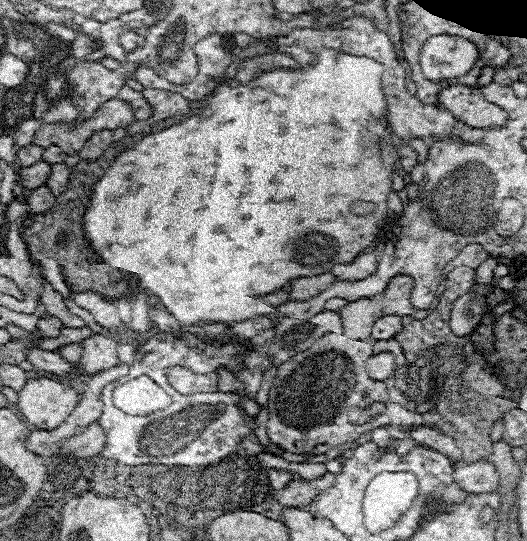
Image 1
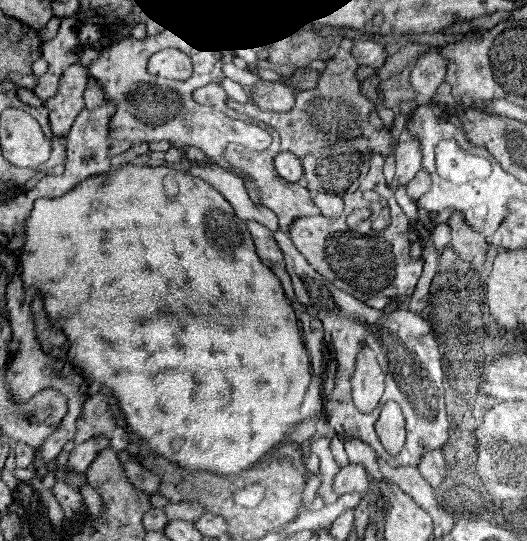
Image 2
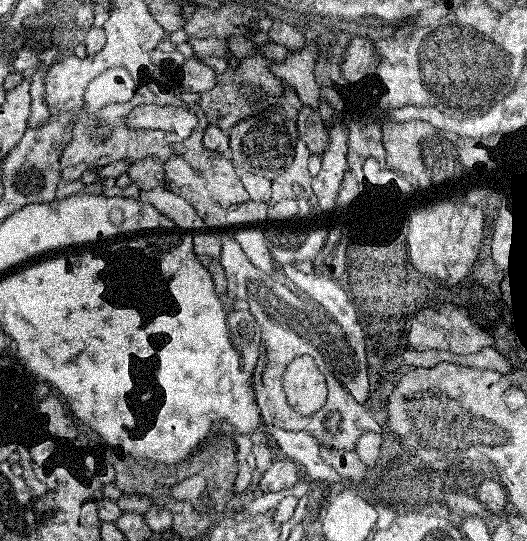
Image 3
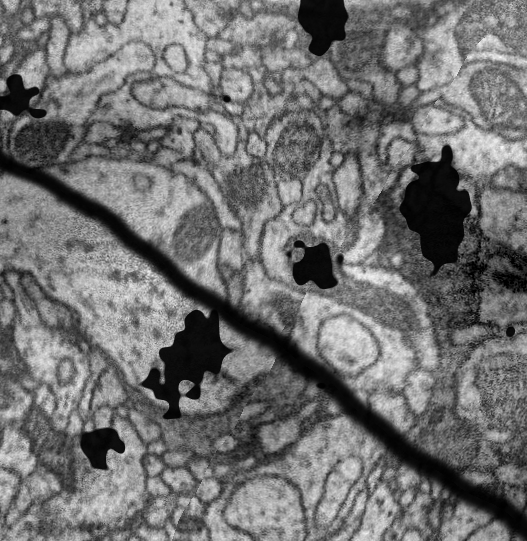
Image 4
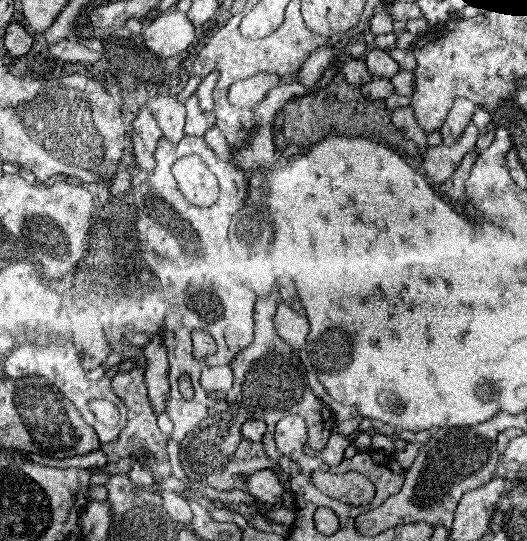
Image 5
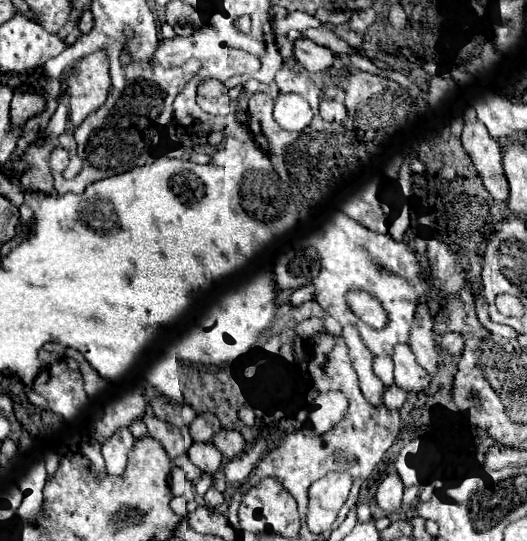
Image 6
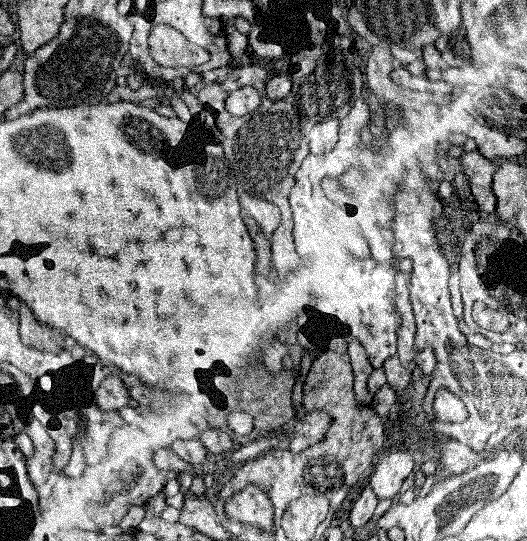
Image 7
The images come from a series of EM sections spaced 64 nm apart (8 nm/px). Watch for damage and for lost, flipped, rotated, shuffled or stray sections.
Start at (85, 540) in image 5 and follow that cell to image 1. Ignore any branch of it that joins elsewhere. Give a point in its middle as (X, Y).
(479, 478)

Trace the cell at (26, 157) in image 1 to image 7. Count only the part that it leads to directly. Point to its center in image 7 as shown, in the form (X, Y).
(167, 459)

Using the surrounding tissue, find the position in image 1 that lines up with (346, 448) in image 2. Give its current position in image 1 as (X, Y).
(129, 345)

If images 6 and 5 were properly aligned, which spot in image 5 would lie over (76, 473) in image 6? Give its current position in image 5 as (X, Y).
(500, 97)

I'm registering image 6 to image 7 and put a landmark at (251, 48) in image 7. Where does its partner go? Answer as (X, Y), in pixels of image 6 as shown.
(297, 60)

